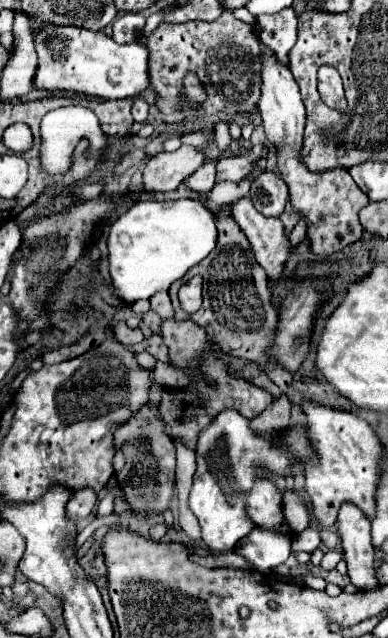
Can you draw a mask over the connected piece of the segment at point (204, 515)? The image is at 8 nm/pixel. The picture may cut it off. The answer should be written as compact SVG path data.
M223 410L213 424L201 432L197 444L197 472L189 496L189 508L199 520L203 542L215 552L233 550L235 544L253 528L253 522L249 522L249 516L245 514L245 490L249 490L255 478L259 478L255 470L269 468L285 474L295 460L303 462L309 458L311 446L303 430L289 430L281 438L281 448L277 448L269 440L255 436L247 418L241 418L235 410Z

